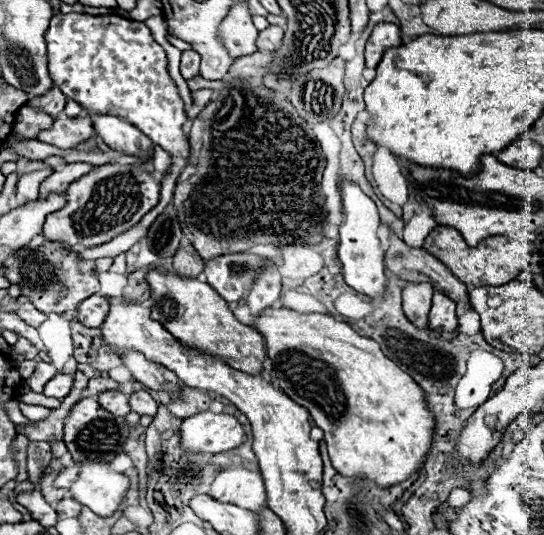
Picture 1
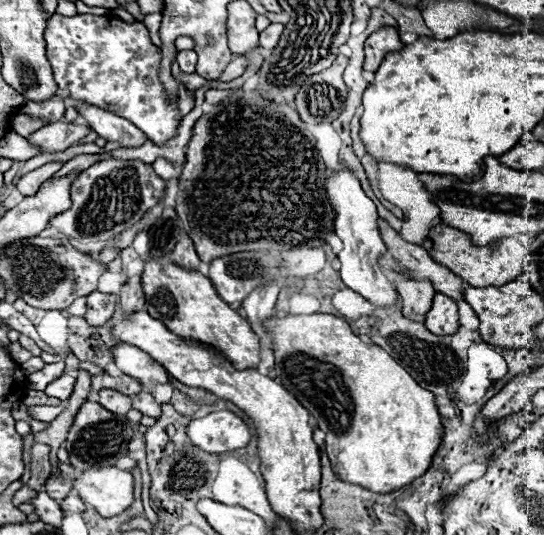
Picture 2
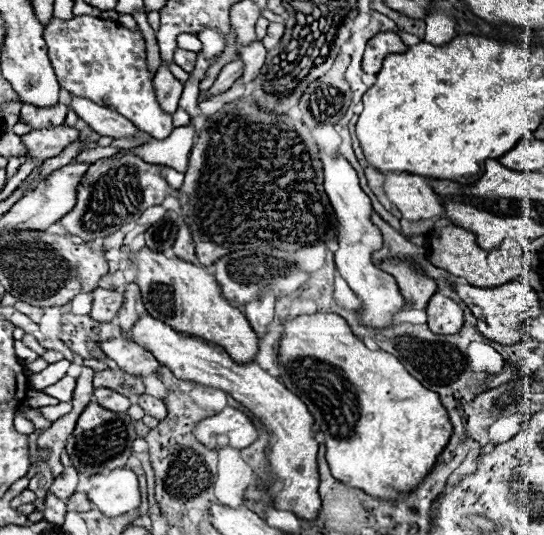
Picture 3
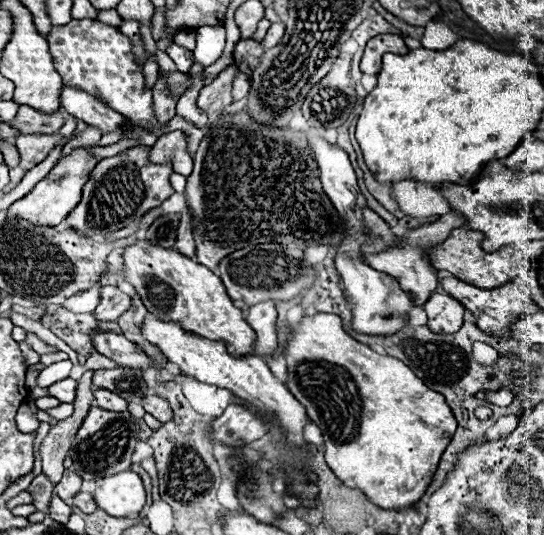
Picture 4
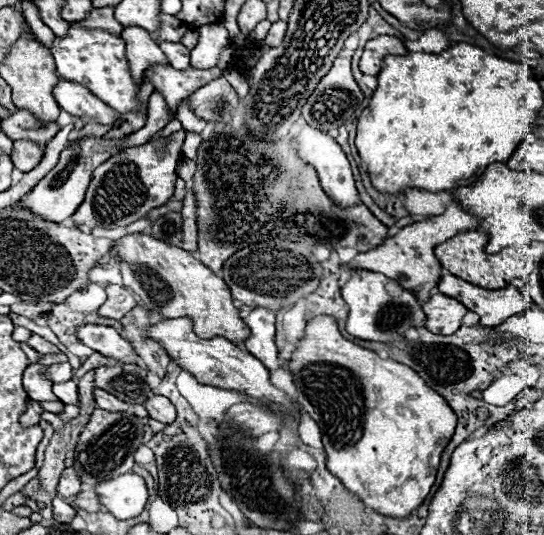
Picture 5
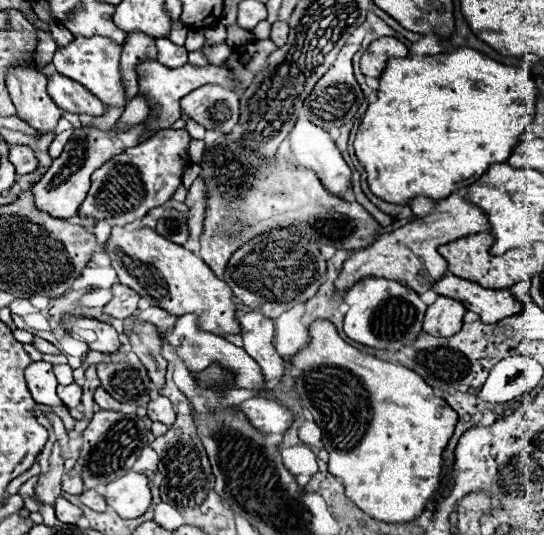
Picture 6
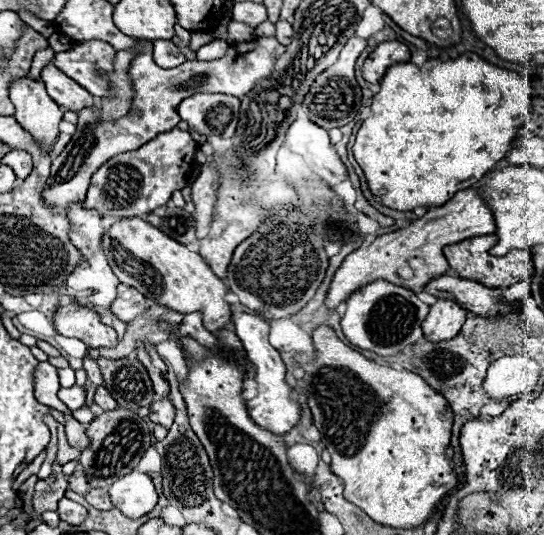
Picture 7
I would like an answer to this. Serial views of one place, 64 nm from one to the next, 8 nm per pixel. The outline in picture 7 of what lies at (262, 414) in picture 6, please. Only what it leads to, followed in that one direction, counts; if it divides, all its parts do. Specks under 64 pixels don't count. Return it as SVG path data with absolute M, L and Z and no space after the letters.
M234 312L232 314L232 322L234 322L234 332L238 334L238 338L244 344L244 350L248 354L248 358L256 364L256 382L258 382L258 396L248 400L248 414L250 418L264 430L274 432L274 434L286 434L292 426L298 424L300 420L300 406L296 404L296 400L292 400L292 388L284 382L284 374L286 374L286 366L280 358L280 352L274 350L268 342L268 334L270 334L270 324L252 314L246 312Z

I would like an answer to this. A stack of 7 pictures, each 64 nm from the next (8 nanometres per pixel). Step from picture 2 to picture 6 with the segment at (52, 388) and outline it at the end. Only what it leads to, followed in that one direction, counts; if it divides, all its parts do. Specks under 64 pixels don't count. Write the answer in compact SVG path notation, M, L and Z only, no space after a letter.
M70 384L70 386L58 386L56 388L60 400L68 406L68 408L76 408L80 404L82 398L82 388L78 384Z

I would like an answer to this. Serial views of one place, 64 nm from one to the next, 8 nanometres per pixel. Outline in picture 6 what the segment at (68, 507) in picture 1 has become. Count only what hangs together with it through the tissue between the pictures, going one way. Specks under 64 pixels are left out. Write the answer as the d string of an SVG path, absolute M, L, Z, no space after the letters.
M86 490L86 492L82 492L82 494L80 494L80 502L82 502L84 506L88 506L90 510L106 510L106 508L108 508L106 502L104 502L104 498L102 498L96 490Z

